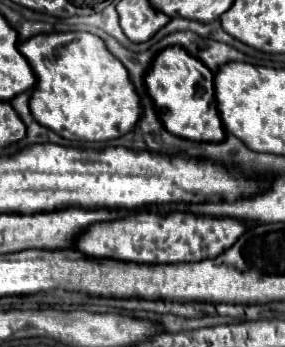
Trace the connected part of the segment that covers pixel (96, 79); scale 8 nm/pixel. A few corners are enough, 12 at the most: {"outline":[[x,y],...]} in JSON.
{"outline":[[91,32],[19,46],[35,120],[105,142],[141,116],[125,66]]}

